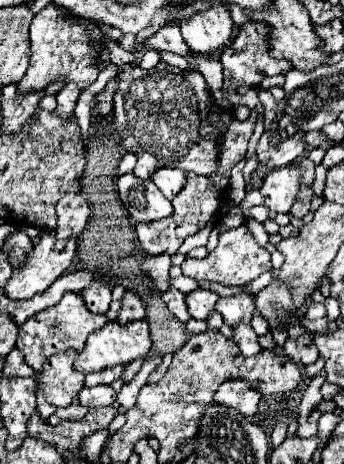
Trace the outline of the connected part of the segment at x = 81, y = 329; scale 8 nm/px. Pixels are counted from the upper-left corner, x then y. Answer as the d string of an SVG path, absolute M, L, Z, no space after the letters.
M65 293L65 297L57 305L29 317L29 321L25 321L25 325L19 327L17 349L25 355L25 361L29 367L33 367L35 371L41 371L45 357L51 357L55 353L63 353L69 349L81 351L87 343L87 337L97 329L101 329L107 321L109 321L107 315L91 313L79 293Z

